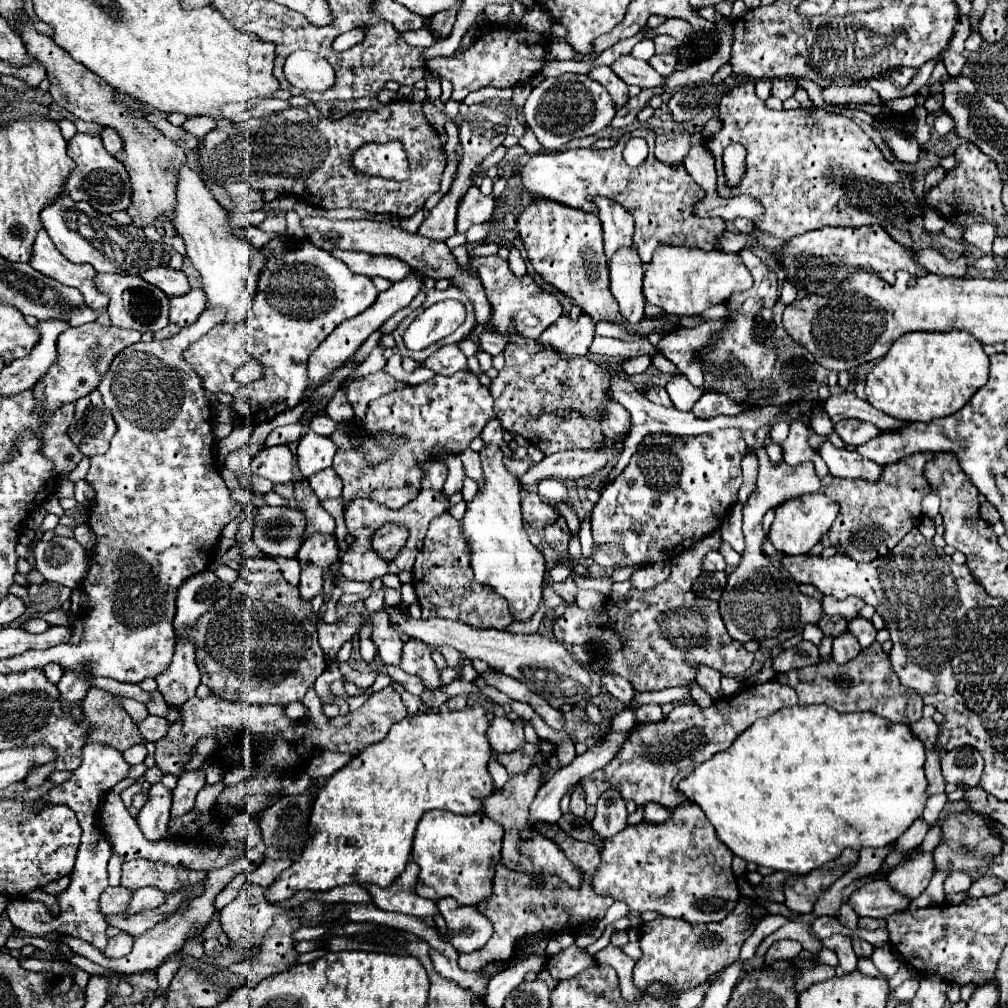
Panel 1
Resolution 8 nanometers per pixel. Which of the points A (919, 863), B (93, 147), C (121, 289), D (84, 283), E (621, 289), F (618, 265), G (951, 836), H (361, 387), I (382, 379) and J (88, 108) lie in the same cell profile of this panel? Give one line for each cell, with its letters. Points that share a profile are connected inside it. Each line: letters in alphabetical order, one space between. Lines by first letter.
A
B
C
D
E F
G
H I
J

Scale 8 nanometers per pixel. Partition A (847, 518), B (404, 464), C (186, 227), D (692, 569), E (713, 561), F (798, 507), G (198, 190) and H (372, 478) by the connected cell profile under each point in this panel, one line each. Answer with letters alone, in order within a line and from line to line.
A
B H
C G
D
E
F

